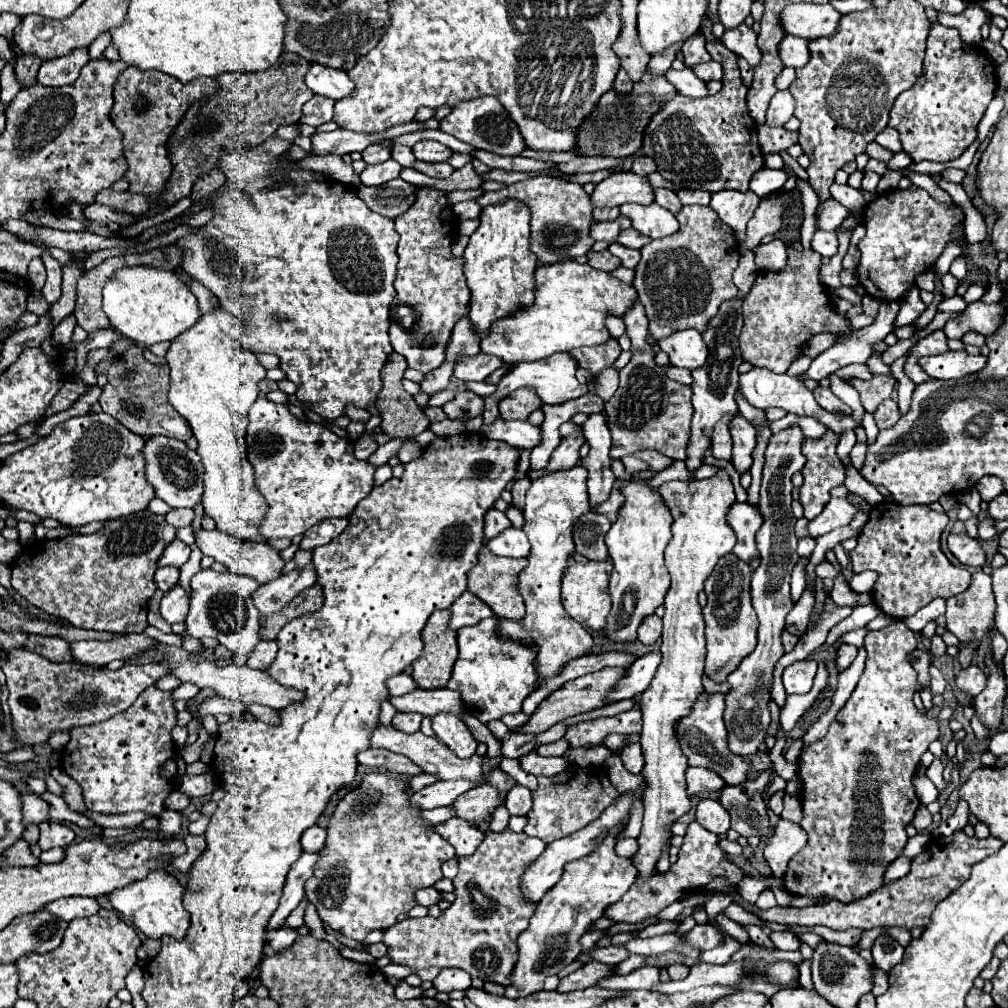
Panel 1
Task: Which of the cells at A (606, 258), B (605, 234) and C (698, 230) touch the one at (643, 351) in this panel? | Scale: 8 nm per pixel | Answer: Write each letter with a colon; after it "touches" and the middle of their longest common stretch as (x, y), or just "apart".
A: apart
B: apart
C: touches (644, 312)

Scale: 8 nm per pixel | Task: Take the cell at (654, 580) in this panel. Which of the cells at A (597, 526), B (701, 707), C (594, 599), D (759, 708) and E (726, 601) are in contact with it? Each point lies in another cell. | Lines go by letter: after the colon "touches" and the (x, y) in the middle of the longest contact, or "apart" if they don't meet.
A: touches (605, 542)
B: apart
C: touches (609, 593)
D: apart
E: apart

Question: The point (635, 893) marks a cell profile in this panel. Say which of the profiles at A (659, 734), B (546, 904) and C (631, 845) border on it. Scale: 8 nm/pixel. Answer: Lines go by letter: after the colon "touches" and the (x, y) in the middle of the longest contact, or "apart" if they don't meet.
A: touches (646, 877)
B: touches (620, 897)
C: apart

